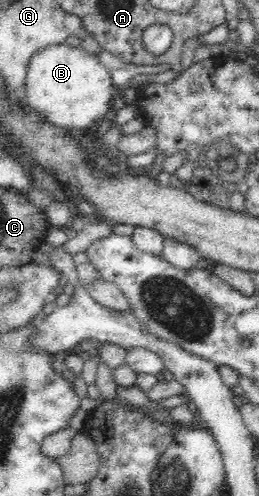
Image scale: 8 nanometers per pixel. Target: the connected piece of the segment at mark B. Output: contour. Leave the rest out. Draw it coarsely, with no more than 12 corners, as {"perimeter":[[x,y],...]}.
{"perimeter":[[63,41],[28,60],[23,103],[53,126],[111,116],[111,75]]}

